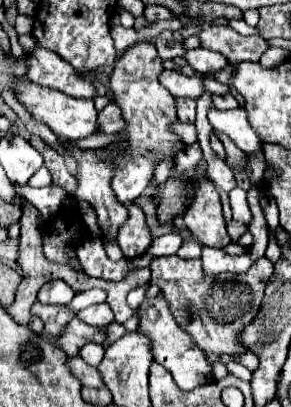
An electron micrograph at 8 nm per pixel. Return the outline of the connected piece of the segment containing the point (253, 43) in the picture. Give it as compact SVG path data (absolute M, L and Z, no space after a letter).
M228 24L224 26L208 26L200 34L200 46L224 54L230 64L238 62L258 62L268 42L260 36L242 36L232 30Z

